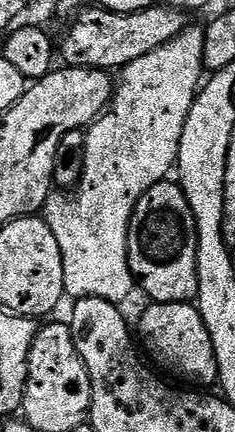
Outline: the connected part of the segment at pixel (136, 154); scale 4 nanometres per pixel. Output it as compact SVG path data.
M190 25L179 37L167 41L167 45L159 45L159 49L147 53L147 57L139 57L139 61L131 61L131 65L120 68L113 102L105 114L85 131L85 164L81 179L68 193L50 194L44 203L43 218L55 233L55 241L59 241L59 253L63 257L63 285L70 300L99 297L108 303L121 305L135 291L135 280L129 268L129 222L139 197L143 197L151 185L162 182L169 170L174 170L183 125L203 83L204 44L204 30Z

